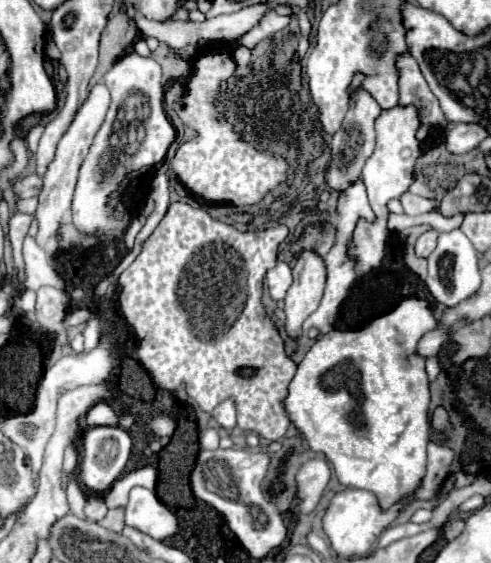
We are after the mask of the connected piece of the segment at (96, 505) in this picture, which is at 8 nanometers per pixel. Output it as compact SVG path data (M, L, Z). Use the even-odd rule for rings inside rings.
M88 496L86 498L86 506L84 506L84 514L86 518L94 520L94 522L100 522L104 516L106 516L106 504L102 500L102 496Z

